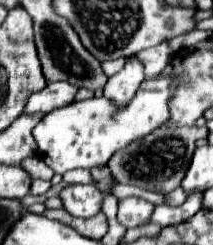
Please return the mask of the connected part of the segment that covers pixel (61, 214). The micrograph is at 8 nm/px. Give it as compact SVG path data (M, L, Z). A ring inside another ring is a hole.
M57 208L57 210L45 210L45 216L51 218L51 220L59 220L59 222L65 222L65 224L73 224L73 218L65 208Z

